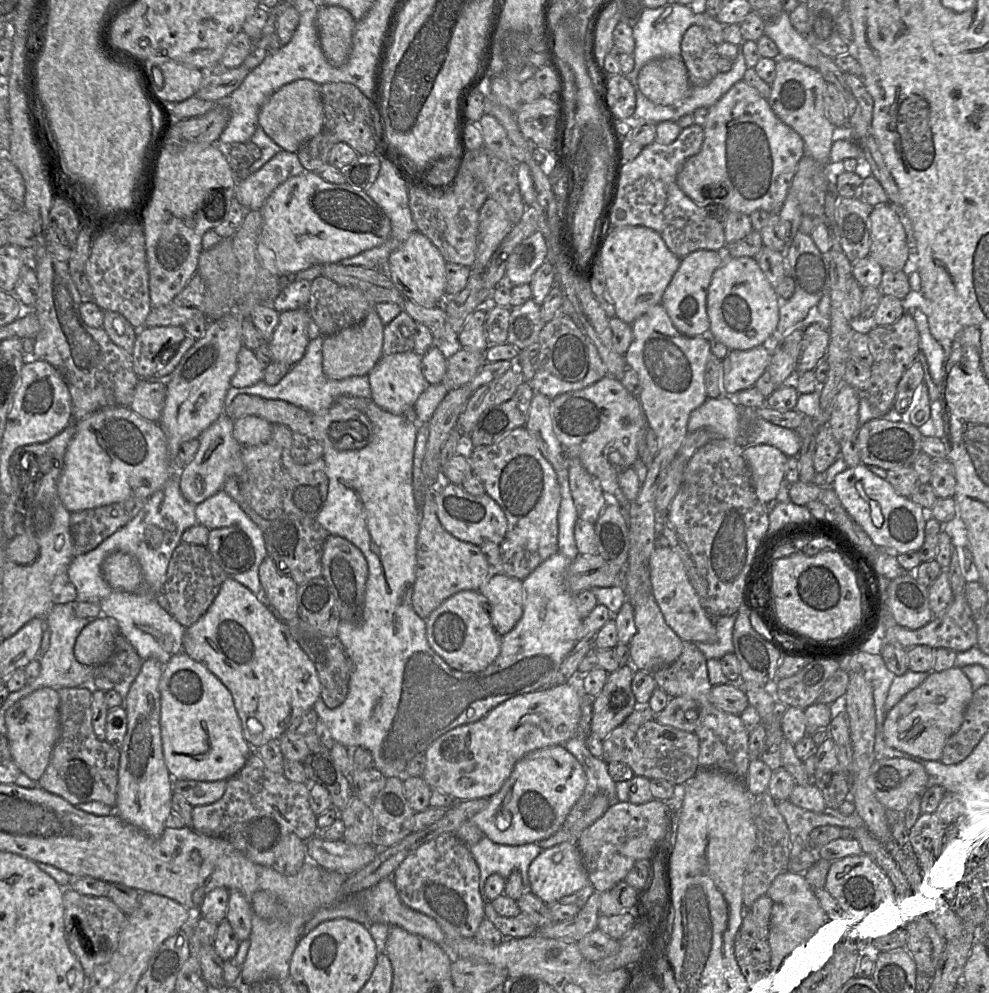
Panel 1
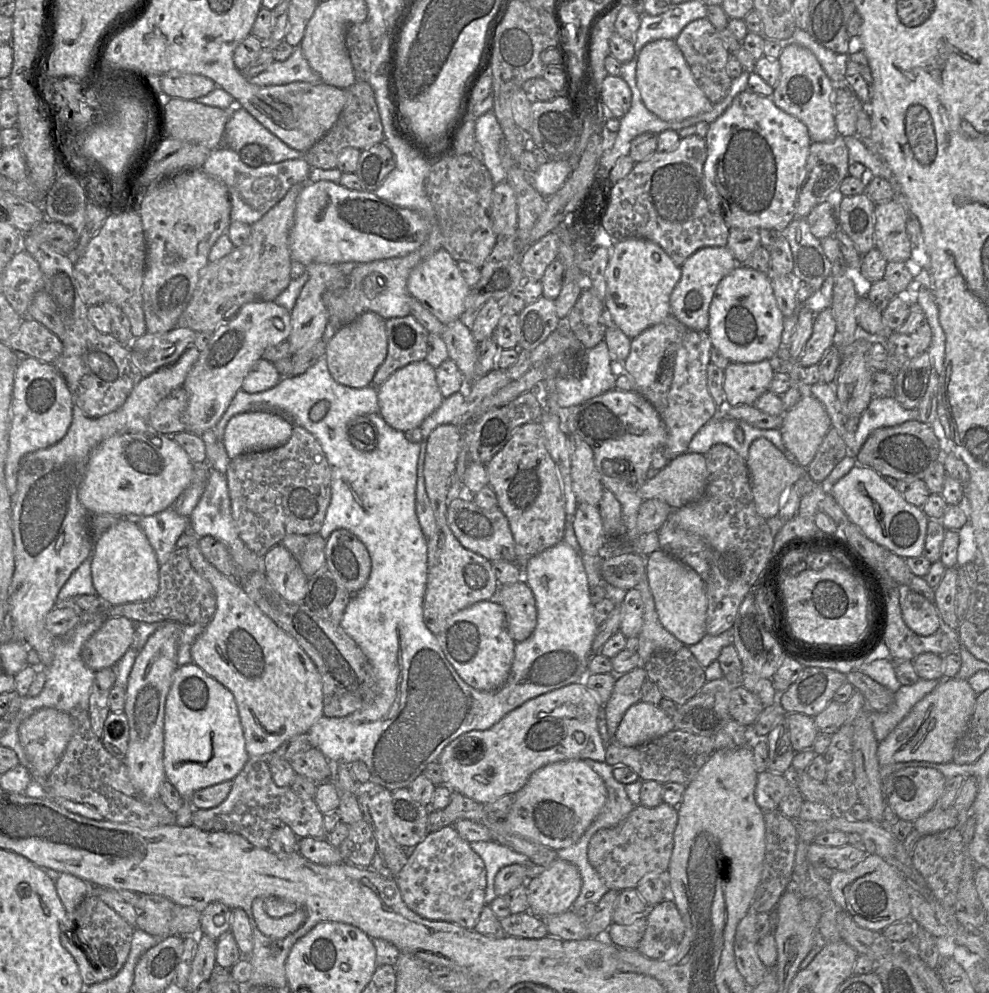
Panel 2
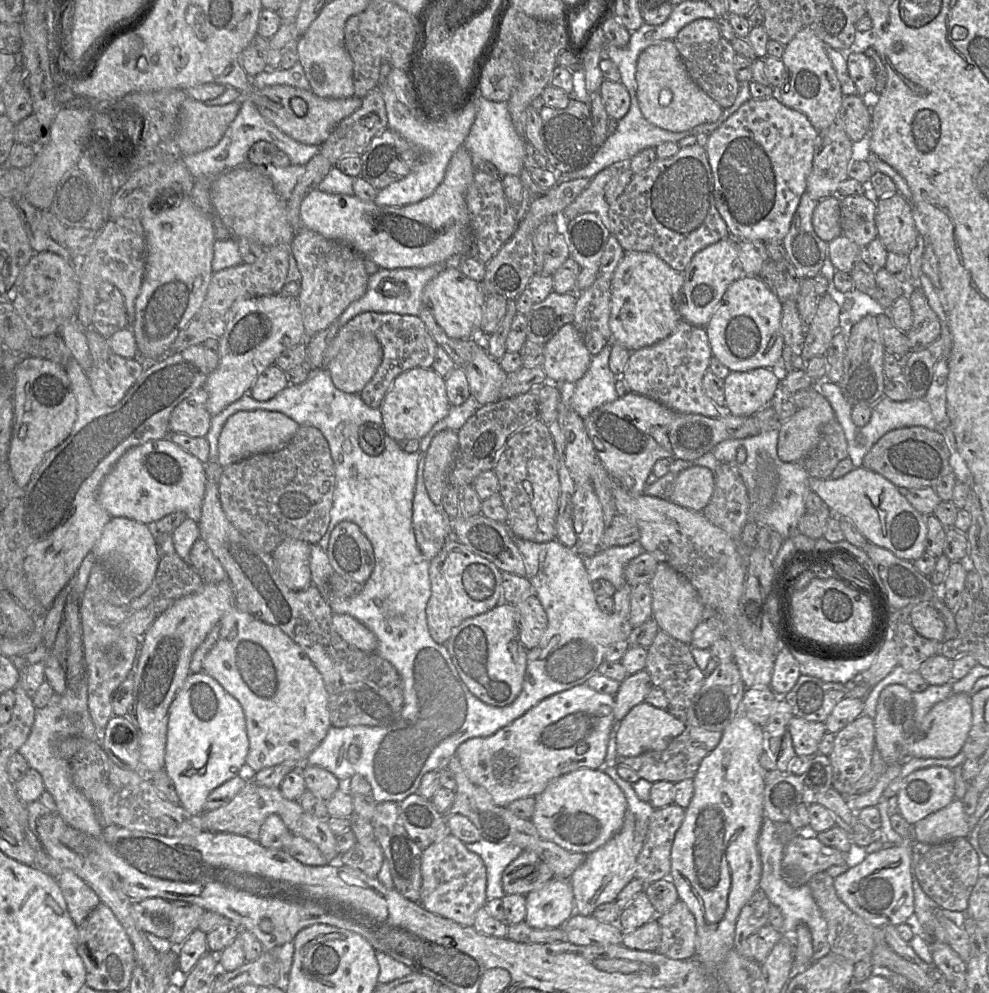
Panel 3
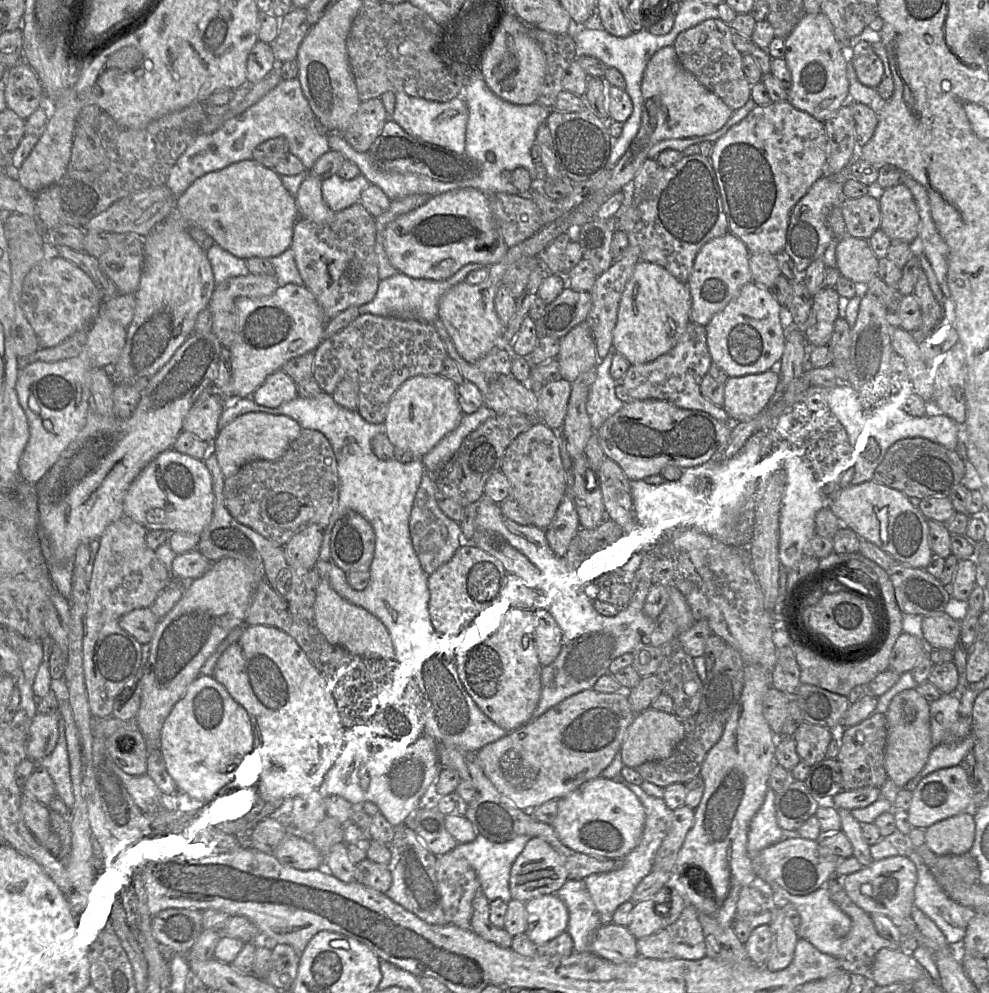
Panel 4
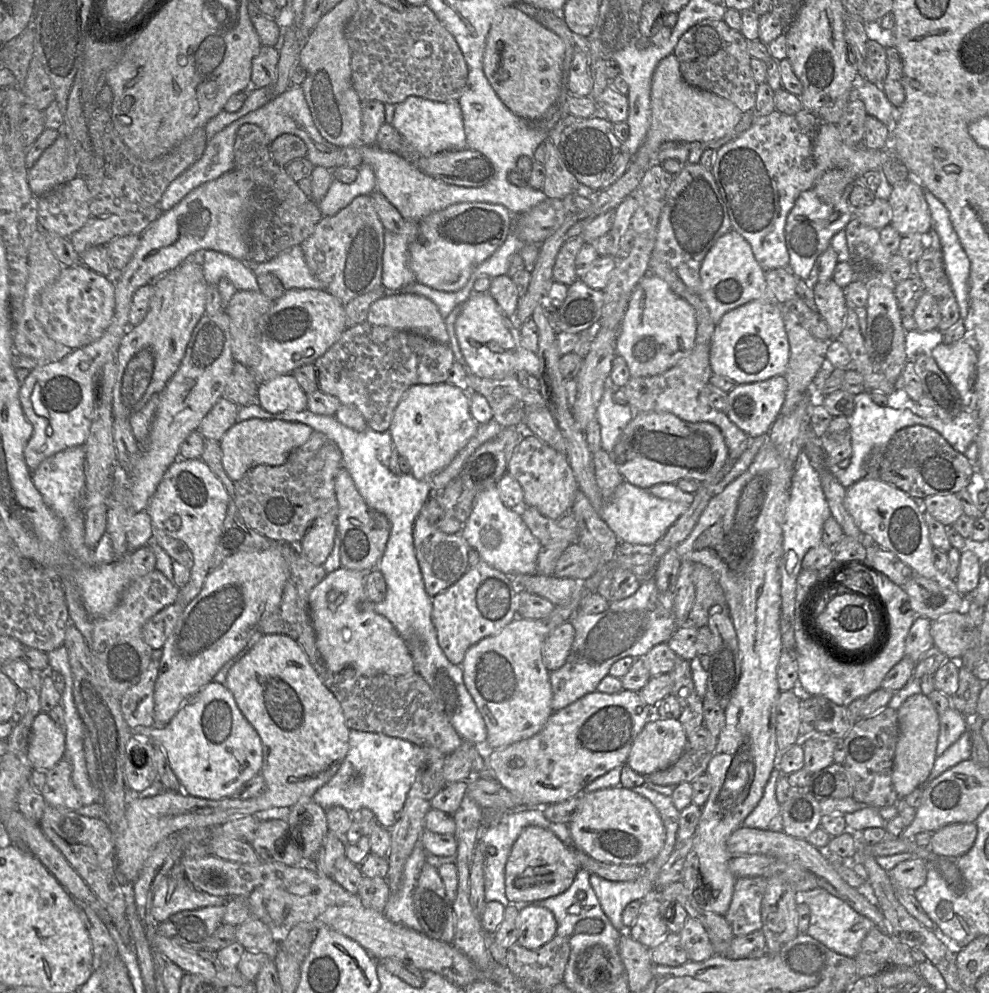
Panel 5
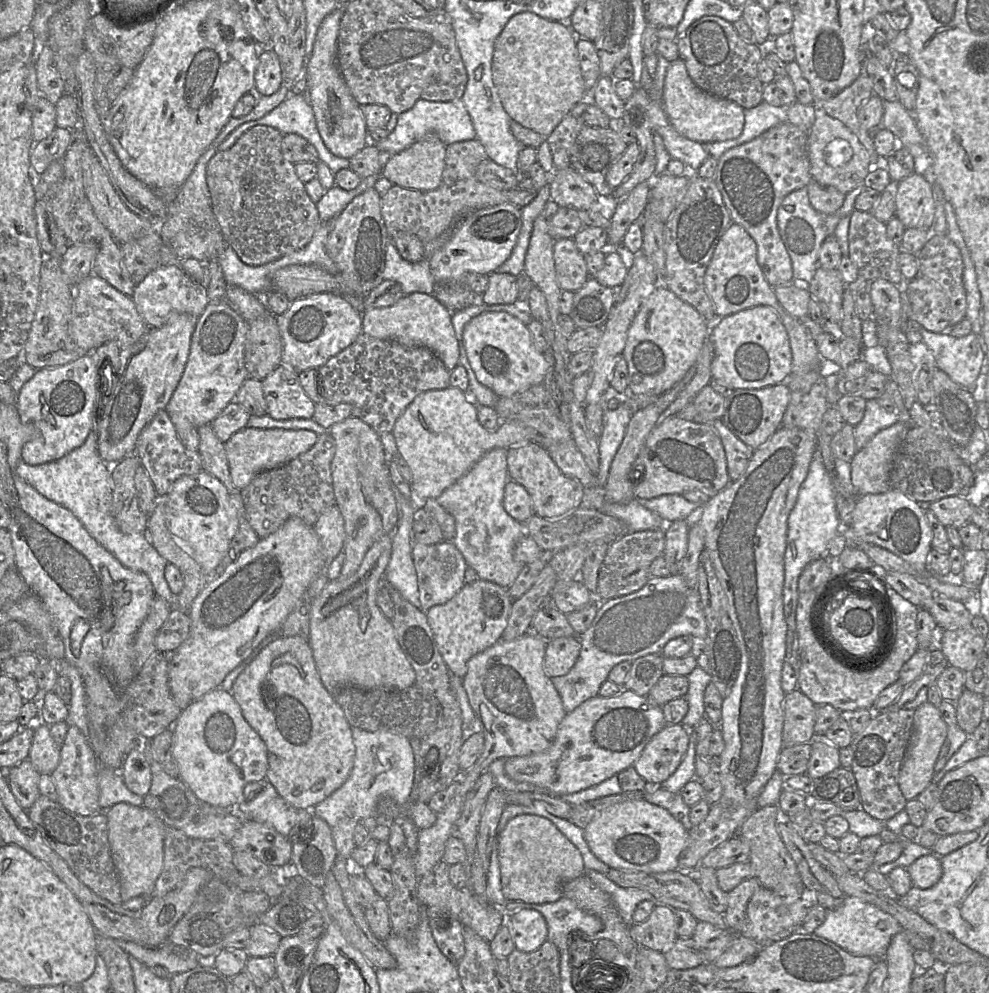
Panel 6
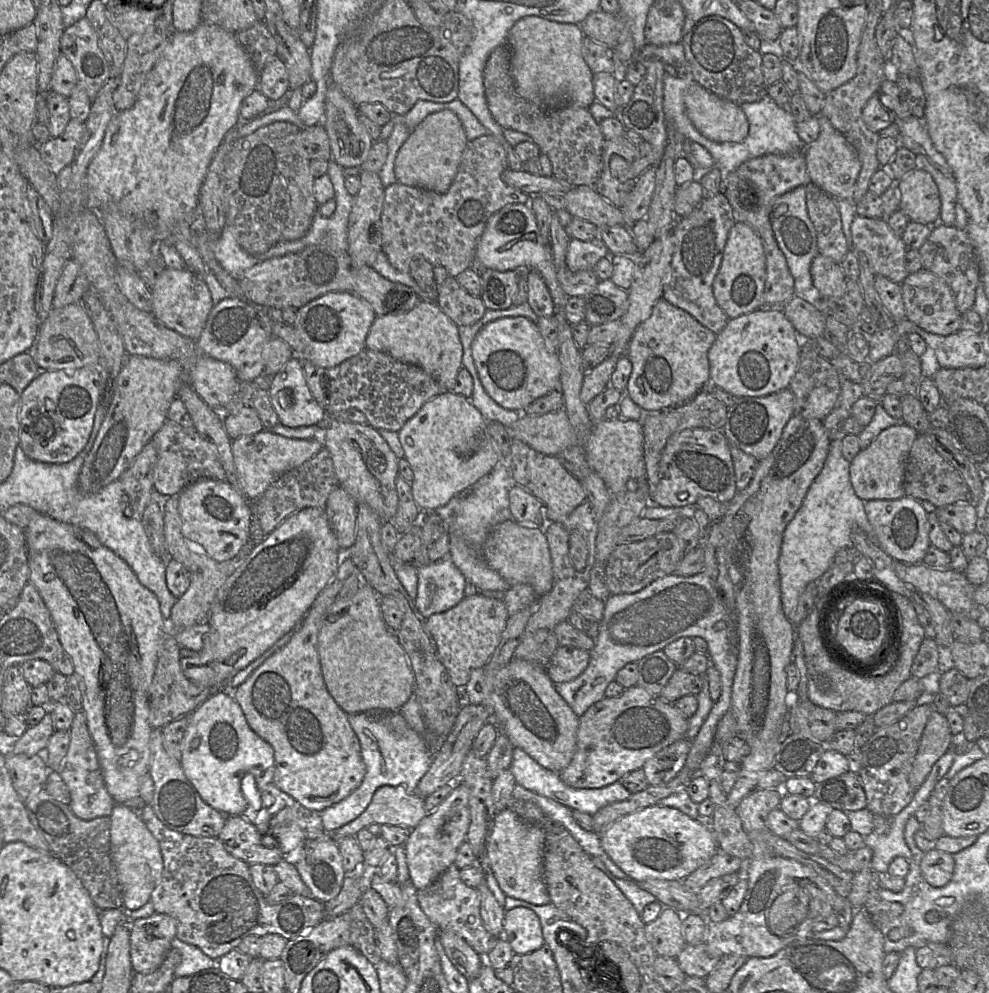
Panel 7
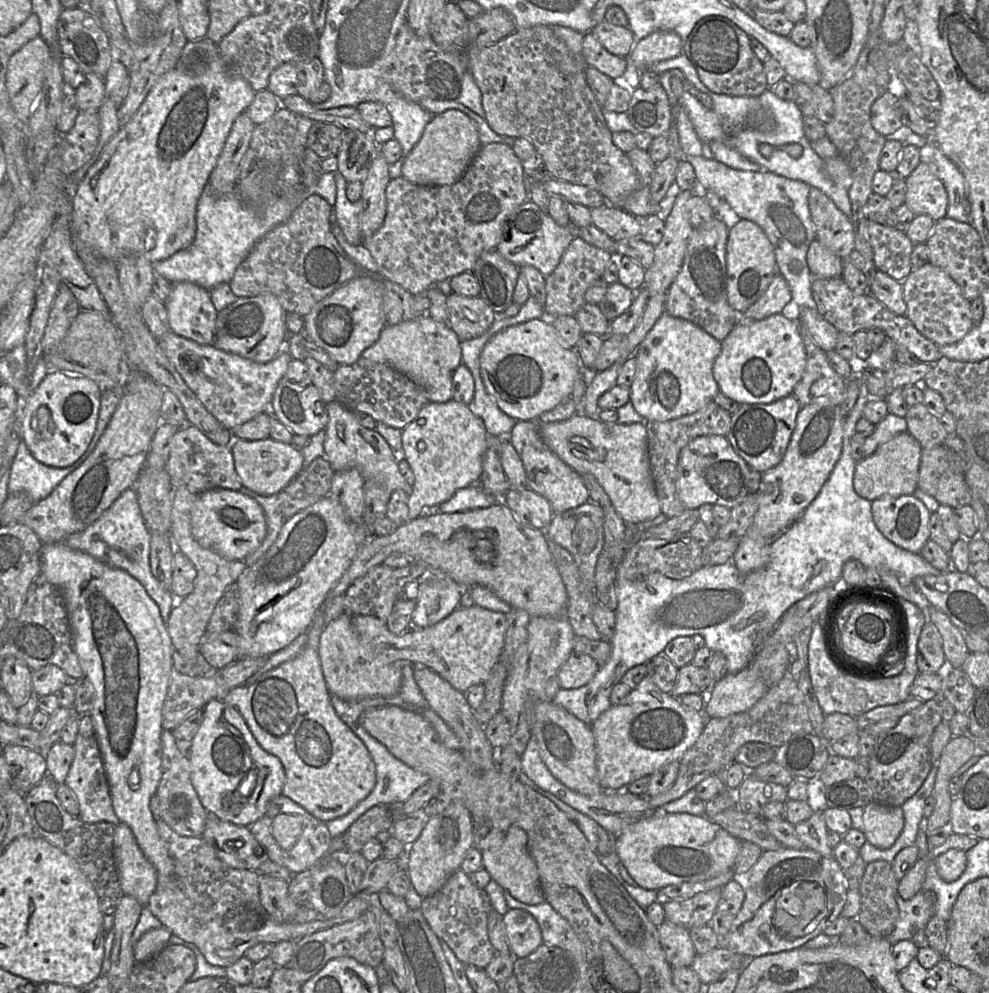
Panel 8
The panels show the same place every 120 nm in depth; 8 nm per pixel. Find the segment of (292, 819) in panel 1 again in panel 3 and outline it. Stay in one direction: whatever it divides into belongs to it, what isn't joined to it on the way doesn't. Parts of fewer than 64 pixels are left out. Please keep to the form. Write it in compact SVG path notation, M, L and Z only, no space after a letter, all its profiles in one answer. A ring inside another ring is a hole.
M248 779L240 792L226 805L201 814L203 830L211 832L233 833L258 841L260 828L267 816L275 814L281 817L293 835L299 835L314 843L329 863L339 861L336 836L329 829L327 819L319 818L304 811L299 801L285 798L280 788L269 788L257 785Z

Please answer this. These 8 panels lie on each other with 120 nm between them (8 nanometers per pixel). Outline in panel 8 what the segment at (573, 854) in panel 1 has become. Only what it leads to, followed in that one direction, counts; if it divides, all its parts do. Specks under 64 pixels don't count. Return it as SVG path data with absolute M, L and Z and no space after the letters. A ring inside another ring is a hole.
M509 909L503 915L508 945L515 958L523 958L542 944L541 929L536 919L522 909Z

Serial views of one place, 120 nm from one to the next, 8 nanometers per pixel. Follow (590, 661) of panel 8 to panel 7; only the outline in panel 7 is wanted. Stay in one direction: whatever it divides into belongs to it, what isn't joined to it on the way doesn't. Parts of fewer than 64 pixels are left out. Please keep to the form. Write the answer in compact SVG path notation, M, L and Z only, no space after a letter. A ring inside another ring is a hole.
M559 645L544 669L554 684L569 682L585 671L589 661L590 652Z

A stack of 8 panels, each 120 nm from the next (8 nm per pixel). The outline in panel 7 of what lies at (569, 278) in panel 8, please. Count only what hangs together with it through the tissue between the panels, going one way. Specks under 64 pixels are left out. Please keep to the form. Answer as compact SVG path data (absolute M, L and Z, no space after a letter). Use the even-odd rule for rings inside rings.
M571 238L566 254L566 264L571 271L593 270L596 263L604 257L610 257L609 249L601 238L582 241Z

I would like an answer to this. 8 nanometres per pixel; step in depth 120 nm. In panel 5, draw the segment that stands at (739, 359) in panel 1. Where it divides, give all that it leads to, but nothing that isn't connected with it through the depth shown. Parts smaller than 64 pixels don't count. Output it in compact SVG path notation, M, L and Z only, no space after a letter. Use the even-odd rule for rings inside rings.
M774 376L770 379L753 383L736 384L728 392L725 413L749 438L766 435L780 415L786 397L786 390L787 382L784 376Z

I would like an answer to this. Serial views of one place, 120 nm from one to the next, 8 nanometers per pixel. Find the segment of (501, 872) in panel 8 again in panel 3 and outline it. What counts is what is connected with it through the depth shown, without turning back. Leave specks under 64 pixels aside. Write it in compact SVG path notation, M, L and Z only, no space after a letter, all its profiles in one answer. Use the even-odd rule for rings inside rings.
M523 850L522 853L504 870L502 874L502 887L506 895L521 894L526 896L529 892L541 888L554 877L553 872L547 864L534 852Z

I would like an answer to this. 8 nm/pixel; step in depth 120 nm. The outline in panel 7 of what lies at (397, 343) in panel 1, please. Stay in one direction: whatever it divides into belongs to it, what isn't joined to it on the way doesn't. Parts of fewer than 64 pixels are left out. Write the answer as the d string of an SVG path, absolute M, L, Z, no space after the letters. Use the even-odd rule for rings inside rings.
M366 347L339 365L325 369L325 377L327 413L356 408L366 416L368 424L377 430L398 432L424 403L443 391L438 382L421 367Z

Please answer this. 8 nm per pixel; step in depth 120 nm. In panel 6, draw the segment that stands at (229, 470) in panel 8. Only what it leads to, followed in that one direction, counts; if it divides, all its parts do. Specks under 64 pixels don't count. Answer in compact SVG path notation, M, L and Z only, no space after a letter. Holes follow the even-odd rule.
M166 408L160 410L142 430L136 443L136 455L159 497L166 496L174 482L182 476L193 475L203 470L199 452L188 450L182 444Z

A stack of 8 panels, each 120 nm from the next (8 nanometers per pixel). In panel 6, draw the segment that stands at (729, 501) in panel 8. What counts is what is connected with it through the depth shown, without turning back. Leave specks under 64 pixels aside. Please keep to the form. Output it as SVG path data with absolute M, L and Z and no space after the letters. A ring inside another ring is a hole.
M677 415L666 418L648 435L633 465L644 465L643 479L631 482L639 500L648 500L663 494L680 494L700 490L710 497L730 484L727 460L722 440L708 424L682 419Z

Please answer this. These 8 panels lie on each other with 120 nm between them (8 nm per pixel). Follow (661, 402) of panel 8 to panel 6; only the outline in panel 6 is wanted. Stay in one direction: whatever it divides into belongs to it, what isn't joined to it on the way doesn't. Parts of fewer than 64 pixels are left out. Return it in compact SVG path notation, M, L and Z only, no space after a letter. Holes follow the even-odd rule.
M658 285L644 300L629 330L623 357L628 364L630 393L660 396L680 382L696 362L706 337L711 331L710 324L690 304L680 299L665 285Z

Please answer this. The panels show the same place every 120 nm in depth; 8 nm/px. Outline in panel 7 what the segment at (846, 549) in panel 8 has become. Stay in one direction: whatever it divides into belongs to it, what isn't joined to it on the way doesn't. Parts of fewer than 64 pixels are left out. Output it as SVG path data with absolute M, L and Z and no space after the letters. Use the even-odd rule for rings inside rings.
M842 376L840 384L841 392L835 406L840 417L837 438L830 442L822 470L810 485L799 510L784 531L778 559L782 609L792 625L793 612L807 585L816 582L831 567L834 556L840 549L853 547L851 532L854 525L860 527L871 542L876 543L873 527L865 513L864 501L856 495L850 481L850 462L842 454L842 439L846 435L842 424L851 415L852 405L864 398L862 388L860 384ZM705 572L692 576L671 574L658 578L636 593L611 595L604 602L604 606L599 634L595 638L594 648L590 651L587 668L574 680L555 684L556 691L580 717L590 706L606 697L607 686L628 663L637 663L645 656L663 650L681 637L703 638L707 643L710 665L720 674L721 694L718 701L713 703L698 734L690 741L684 769L688 769L692 774L698 774L700 763L713 743L717 725L731 708L732 686L738 658L733 653L733 620L728 609Z

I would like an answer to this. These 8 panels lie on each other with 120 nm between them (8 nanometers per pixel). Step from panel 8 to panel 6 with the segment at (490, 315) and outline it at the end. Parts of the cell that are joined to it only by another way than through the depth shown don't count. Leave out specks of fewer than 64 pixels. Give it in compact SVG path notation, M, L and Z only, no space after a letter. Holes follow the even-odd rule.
M463 280L435 281L434 296L451 313L472 305L483 304L482 295L472 291Z

